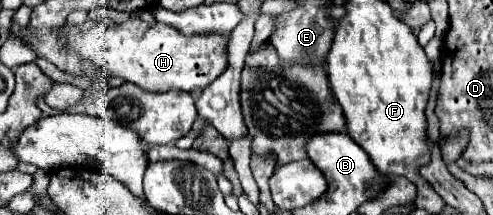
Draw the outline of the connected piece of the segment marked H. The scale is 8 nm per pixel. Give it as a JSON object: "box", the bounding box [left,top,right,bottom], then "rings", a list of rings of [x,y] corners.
{"box":[61,17,227,93],"rings":[[[137,17],[119,25],[113,19],[85,21],[79,27],[65,25],[61,31],[77,55],[147,91],[181,89],[195,93],[213,83],[227,67],[227,35],[183,35],[173,25],[161,21],[149,25]]]}

